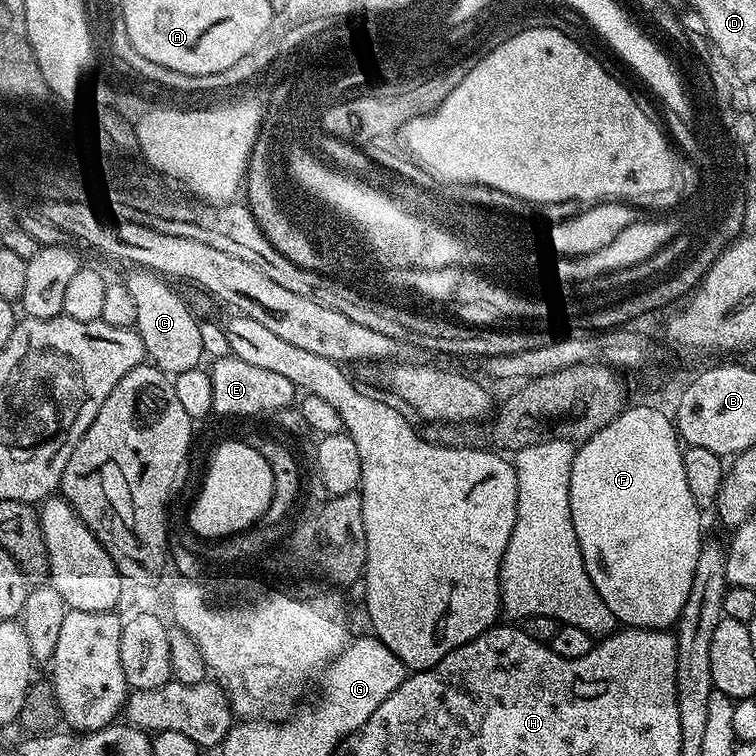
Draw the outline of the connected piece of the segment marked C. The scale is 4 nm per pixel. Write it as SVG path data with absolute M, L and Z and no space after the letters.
M145 266L133 267L131 271L122 283L130 290L134 307L138 309L134 327L142 338L147 359L165 374L201 367L206 356L199 333L201 321L192 317L187 302L168 285L171 283L163 275Z

